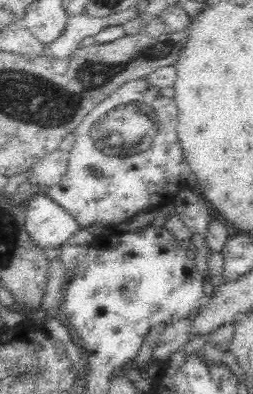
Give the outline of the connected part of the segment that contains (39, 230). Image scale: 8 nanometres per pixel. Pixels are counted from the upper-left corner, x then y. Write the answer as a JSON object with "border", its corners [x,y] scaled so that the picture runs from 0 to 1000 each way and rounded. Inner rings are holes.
{"border":[[[166,487],[134,497],[103,497],[87,505],[95,536],[103,538],[103,579],[115,602],[134,612],[138,622],[158,629],[194,632],[229,624],[253,624],[269,617],[269,607],[304,586],[320,584],[308,563],[261,538],[245,523],[229,520],[213,505]]]}

